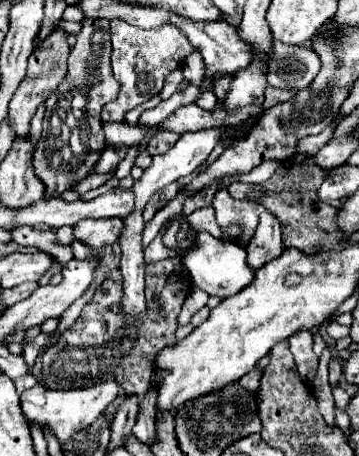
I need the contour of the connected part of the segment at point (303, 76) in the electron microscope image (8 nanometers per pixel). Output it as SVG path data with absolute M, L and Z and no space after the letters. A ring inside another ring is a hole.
M274 43L274 55L270 57L268 63L268 83L272 87L280 89L306 89L314 77L320 71L320 57L316 55L314 49L308 49L304 45L284 45L284 43Z

